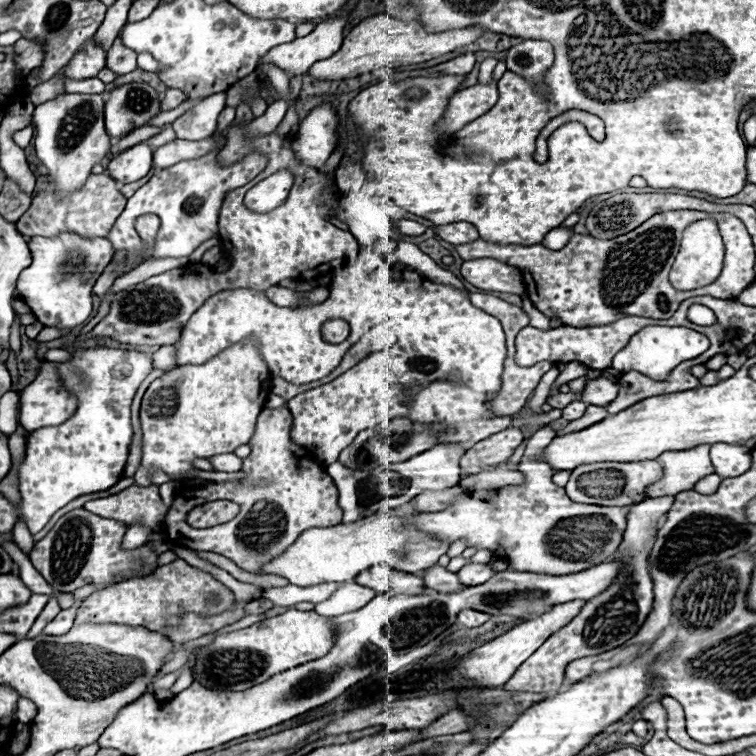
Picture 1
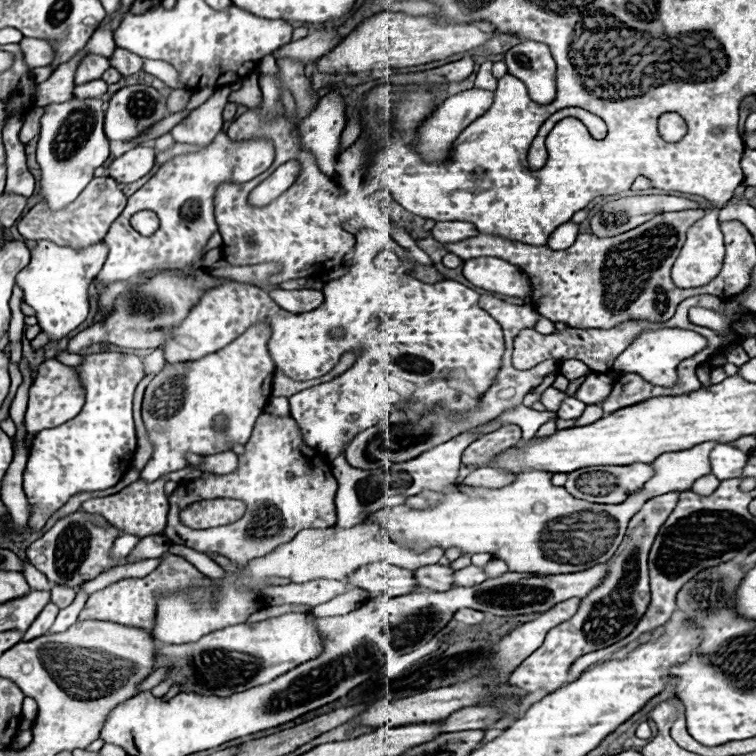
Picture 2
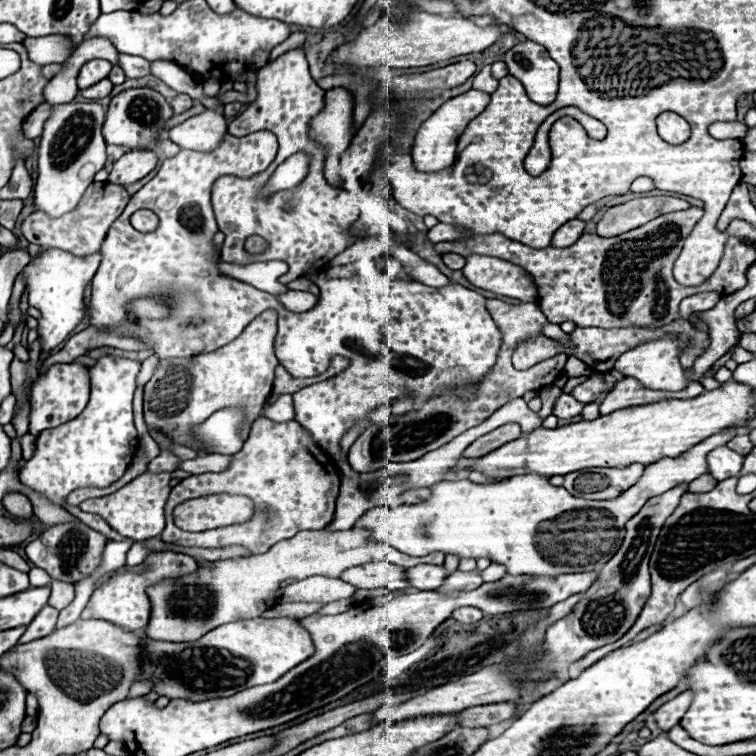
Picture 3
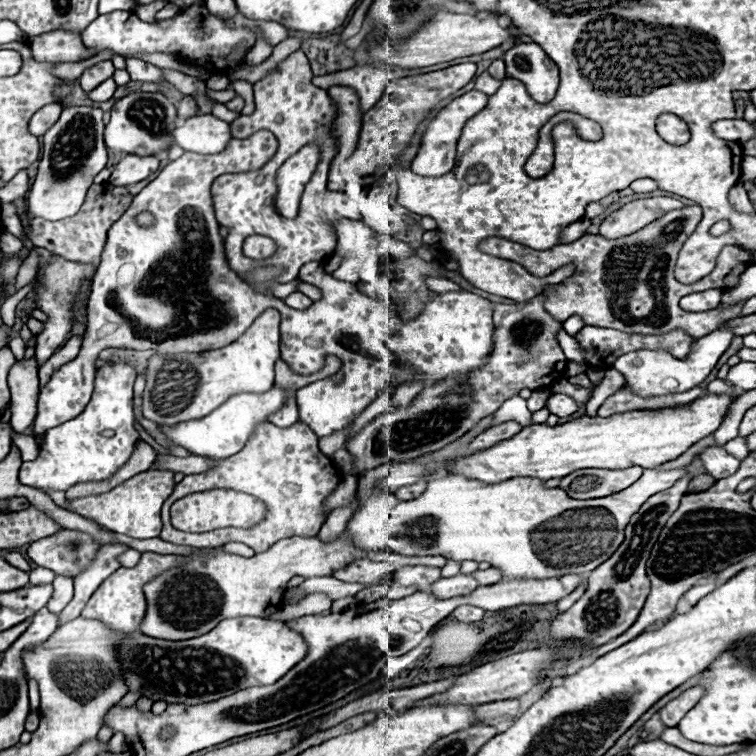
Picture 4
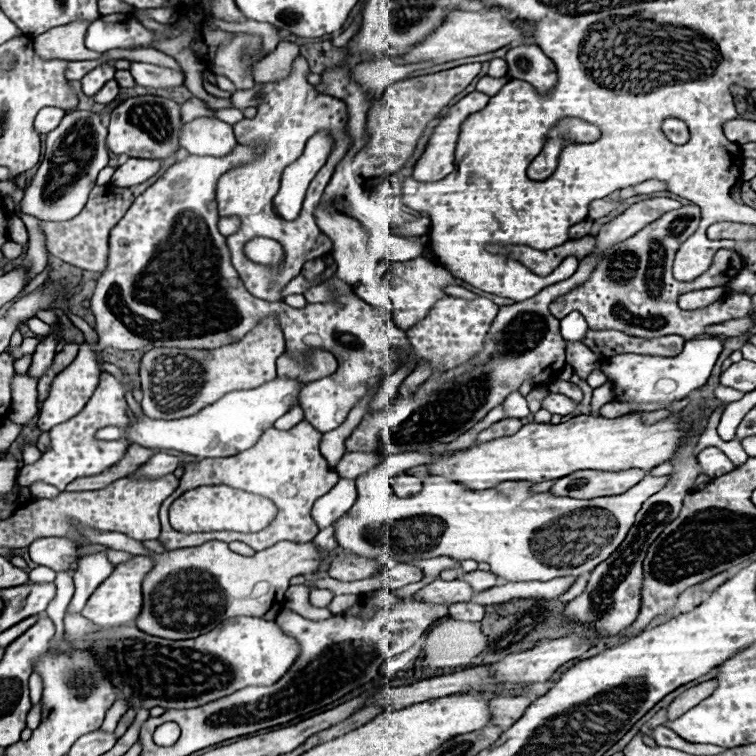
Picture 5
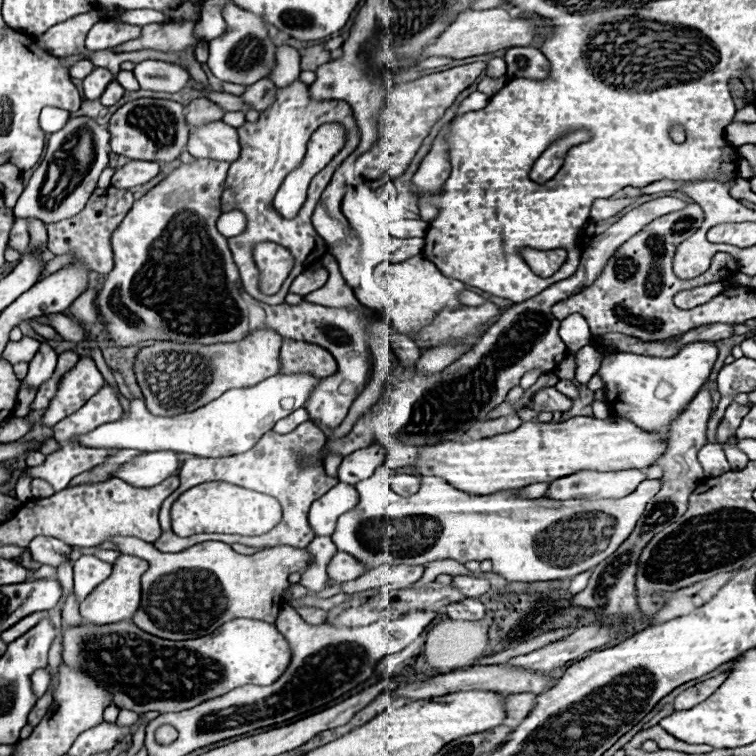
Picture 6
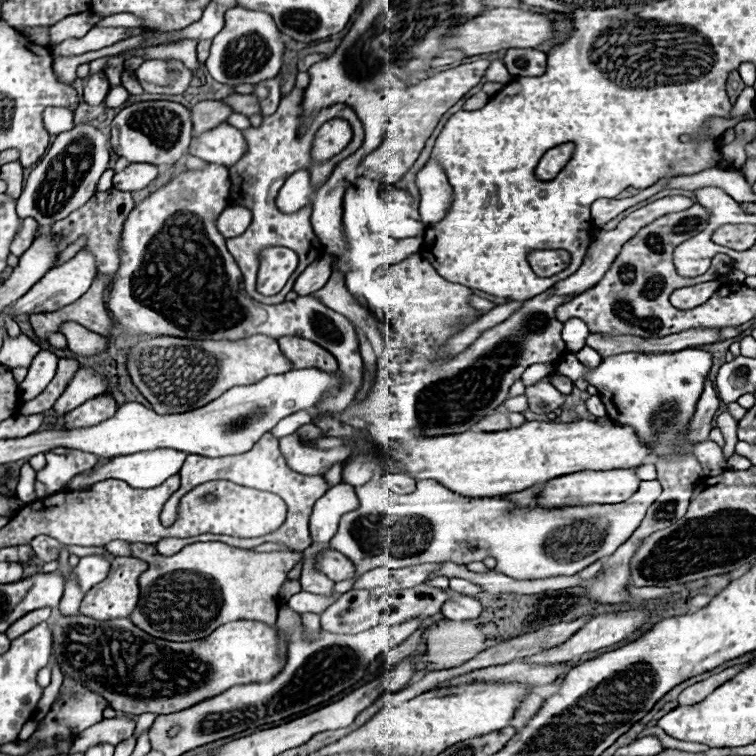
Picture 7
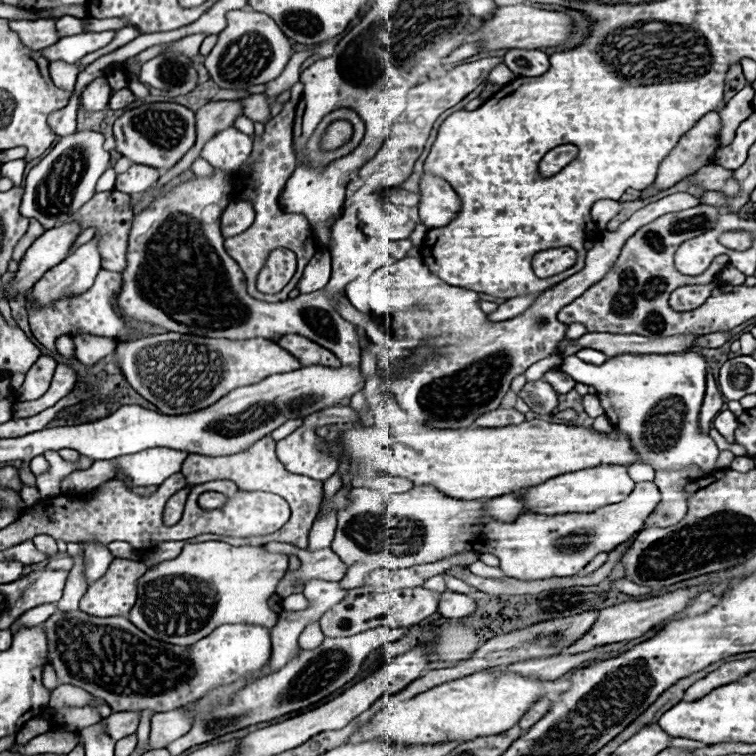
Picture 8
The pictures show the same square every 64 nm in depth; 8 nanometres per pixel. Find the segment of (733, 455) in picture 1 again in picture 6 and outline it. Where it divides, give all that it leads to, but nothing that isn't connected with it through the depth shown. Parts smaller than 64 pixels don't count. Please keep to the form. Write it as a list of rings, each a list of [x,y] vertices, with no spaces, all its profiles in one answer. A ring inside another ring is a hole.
[[[704,444],[698,452],[698,458],[706,472],[706,478],[722,476],[724,472],[730,470],[730,464],[726,462],[726,456],[724,456],[724,450],[720,444]]]

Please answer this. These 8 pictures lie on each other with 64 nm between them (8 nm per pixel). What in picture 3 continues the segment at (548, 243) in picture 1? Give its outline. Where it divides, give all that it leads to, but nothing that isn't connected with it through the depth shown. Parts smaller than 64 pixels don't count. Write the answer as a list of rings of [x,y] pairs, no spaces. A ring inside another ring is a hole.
[[[572,220],[572,222],[564,224],[562,228],[556,230],[556,236],[554,236],[554,240],[552,240],[552,246],[562,248],[562,246],[574,244],[574,242],[582,236],[584,226],[586,226],[586,222],[582,222],[582,220]]]

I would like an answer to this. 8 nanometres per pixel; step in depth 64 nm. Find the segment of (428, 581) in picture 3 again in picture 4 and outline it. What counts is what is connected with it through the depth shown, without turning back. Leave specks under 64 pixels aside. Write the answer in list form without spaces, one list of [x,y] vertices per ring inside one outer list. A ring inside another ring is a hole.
[[[402,566],[392,572],[392,578],[388,584],[396,586],[420,586],[422,590],[432,584],[432,580],[440,578],[438,568],[428,568],[428,566]]]

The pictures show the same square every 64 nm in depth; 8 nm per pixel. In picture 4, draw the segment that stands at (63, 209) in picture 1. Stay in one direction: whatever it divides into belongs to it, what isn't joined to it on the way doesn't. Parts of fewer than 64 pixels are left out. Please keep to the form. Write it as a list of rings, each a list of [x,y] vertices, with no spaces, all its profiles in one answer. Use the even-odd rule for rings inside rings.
[[[94,184],[88,190],[86,202],[76,216],[72,216],[68,220],[58,220],[58,222],[30,220],[30,224],[26,226],[26,236],[34,242],[34,246],[46,248],[56,256],[62,256],[66,260],[80,262],[80,264],[100,266],[108,230],[128,210],[128,204],[132,204],[132,198],[134,196],[124,186],[112,186],[112,184],[98,186],[98,184]]]

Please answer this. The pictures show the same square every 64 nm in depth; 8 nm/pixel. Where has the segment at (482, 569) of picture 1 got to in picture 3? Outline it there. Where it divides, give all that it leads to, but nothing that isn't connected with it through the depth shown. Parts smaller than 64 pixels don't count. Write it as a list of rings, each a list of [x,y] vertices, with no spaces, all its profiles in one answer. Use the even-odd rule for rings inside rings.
[[[458,570],[458,572],[450,574],[444,580],[444,584],[438,588],[438,592],[450,594],[450,592],[456,592],[456,590],[474,590],[480,584],[482,584],[482,578],[480,578],[480,574],[476,570],[472,570],[472,572],[460,572]]]

